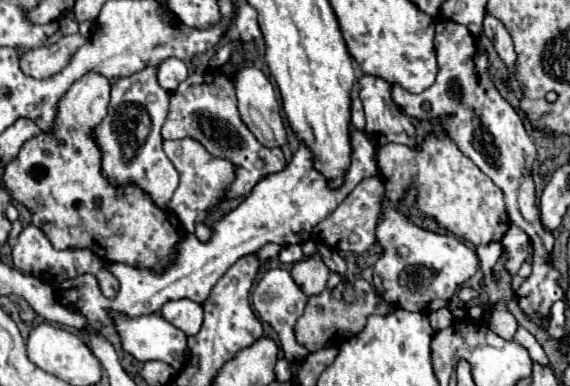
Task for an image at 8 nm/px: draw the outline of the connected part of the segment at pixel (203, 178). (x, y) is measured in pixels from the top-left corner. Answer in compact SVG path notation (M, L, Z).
M179 139L179 141L163 141L163 151L167 153L169 161L173 163L173 167L179 173L179 187L171 197L169 203L169 211L173 215L177 215L177 219L181 221L181 225L193 233L195 223L201 223L205 219L205 215L209 213L211 207L215 207L221 199L223 193L227 189L227 185L233 181L233 165L225 159L217 159L213 155L209 155L203 145L199 145L193 139Z

